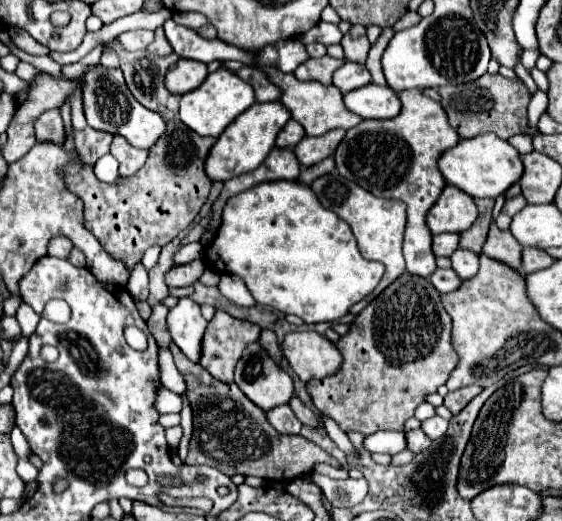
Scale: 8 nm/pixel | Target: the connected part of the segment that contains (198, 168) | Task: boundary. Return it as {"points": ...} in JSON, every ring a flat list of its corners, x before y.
{"points":[[167,122,165,134,157,140,157,144,149,150,147,164,131,178,119,178,117,184,105,184,97,180,91,166,85,166,81,160,71,162,65,170,65,182,73,194,77,194,83,200,83,224,85,228,101,242,101,246,117,260,125,262,129,268,133,268,141,258,143,252,151,246,165,246,169,240,173,240,179,232,183,232,199,214,201,206,209,198,211,180,205,174,205,160,209,156,211,146,217,138,203,138,183,126,183,122]]}

